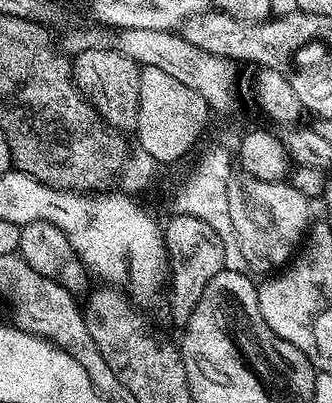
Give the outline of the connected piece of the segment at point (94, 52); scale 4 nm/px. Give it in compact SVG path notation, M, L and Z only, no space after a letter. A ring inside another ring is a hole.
M110 48L84 49L72 59L72 74L79 93L96 109L102 120L119 133L133 132L138 125L139 70L138 64Z

